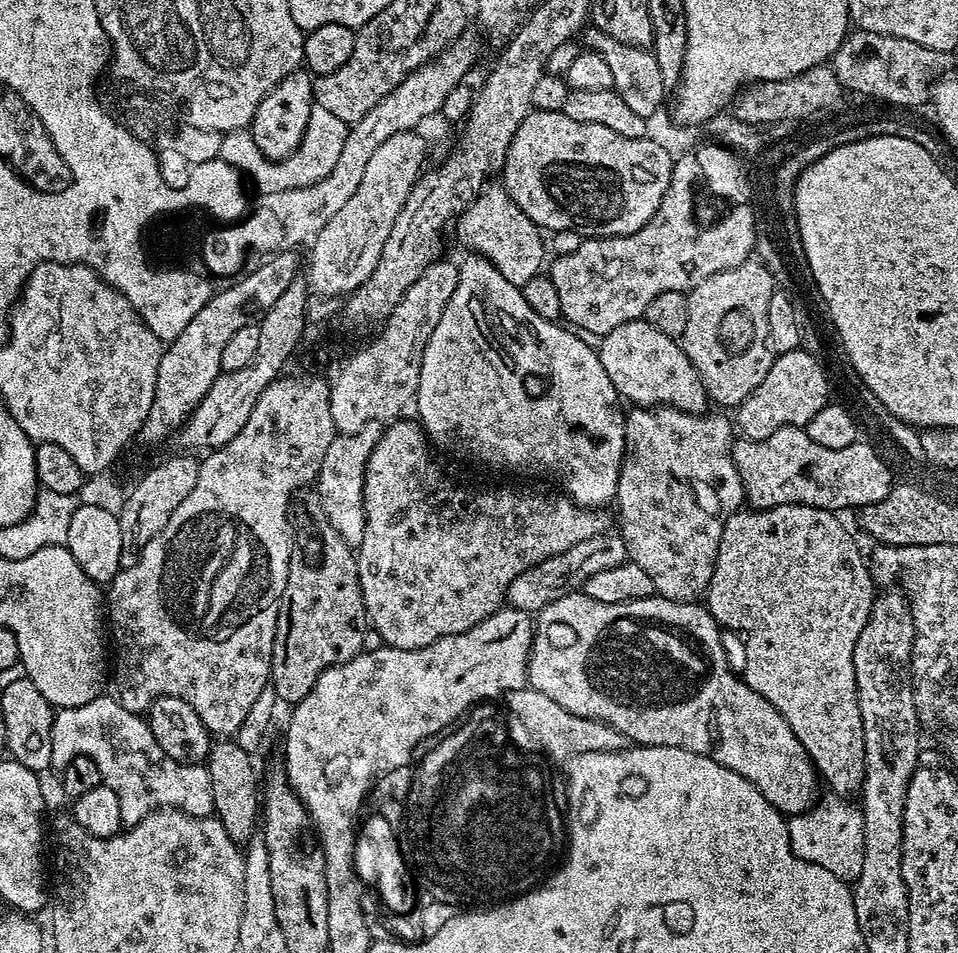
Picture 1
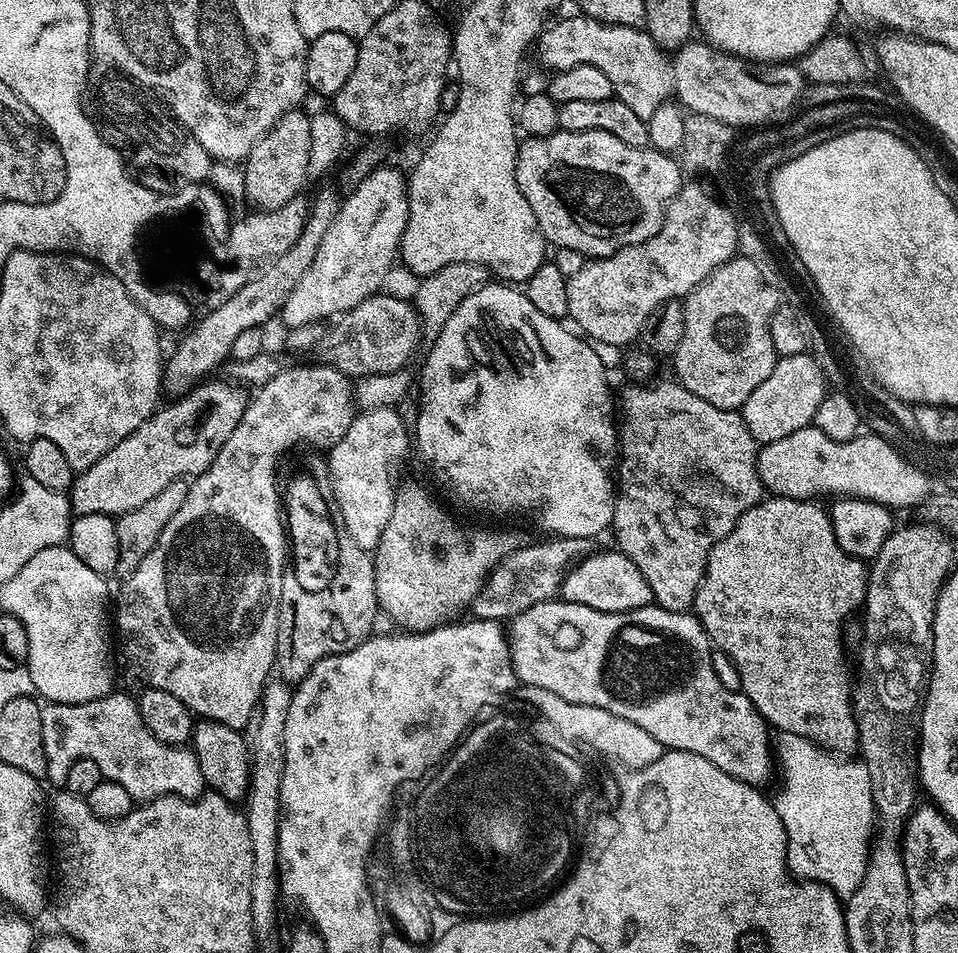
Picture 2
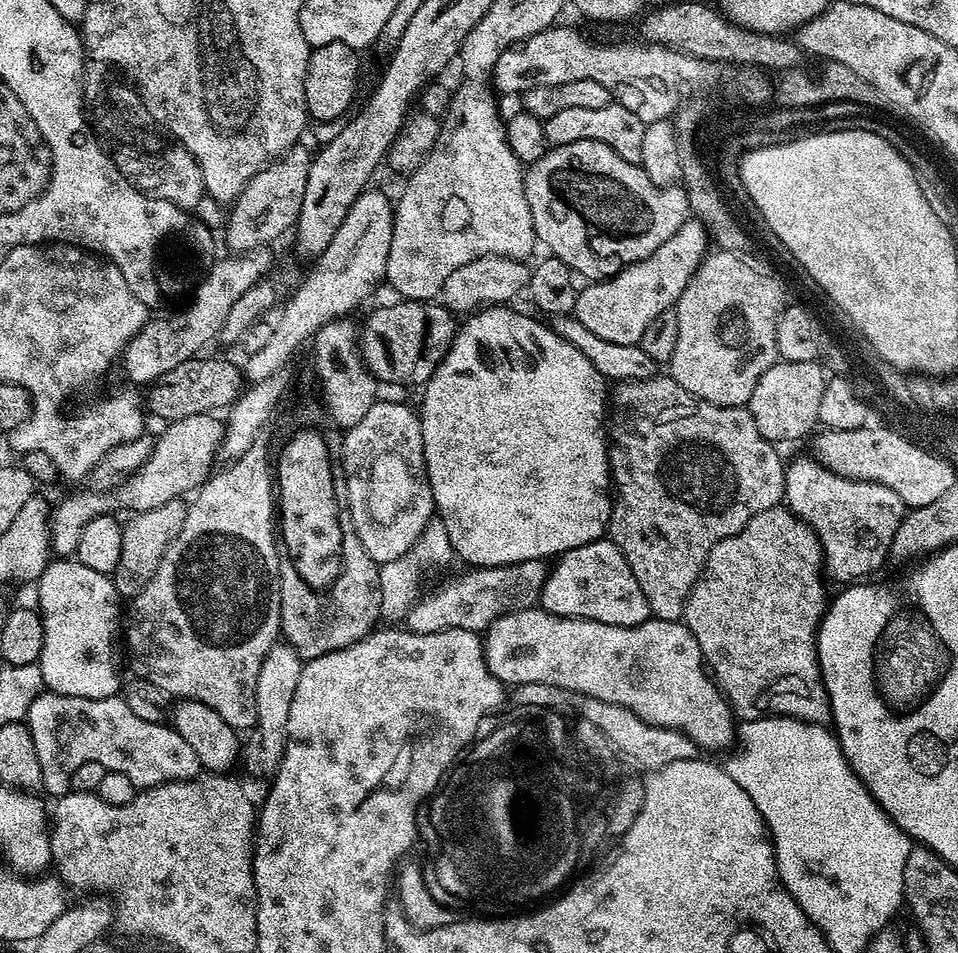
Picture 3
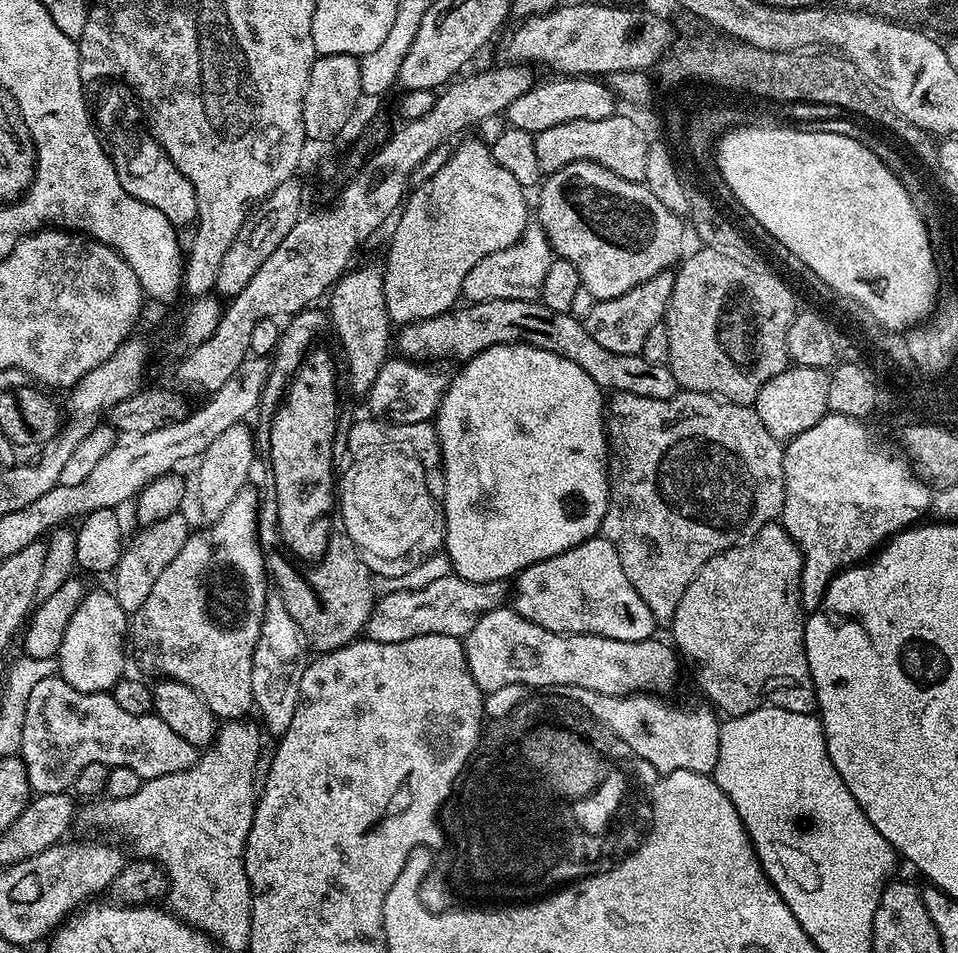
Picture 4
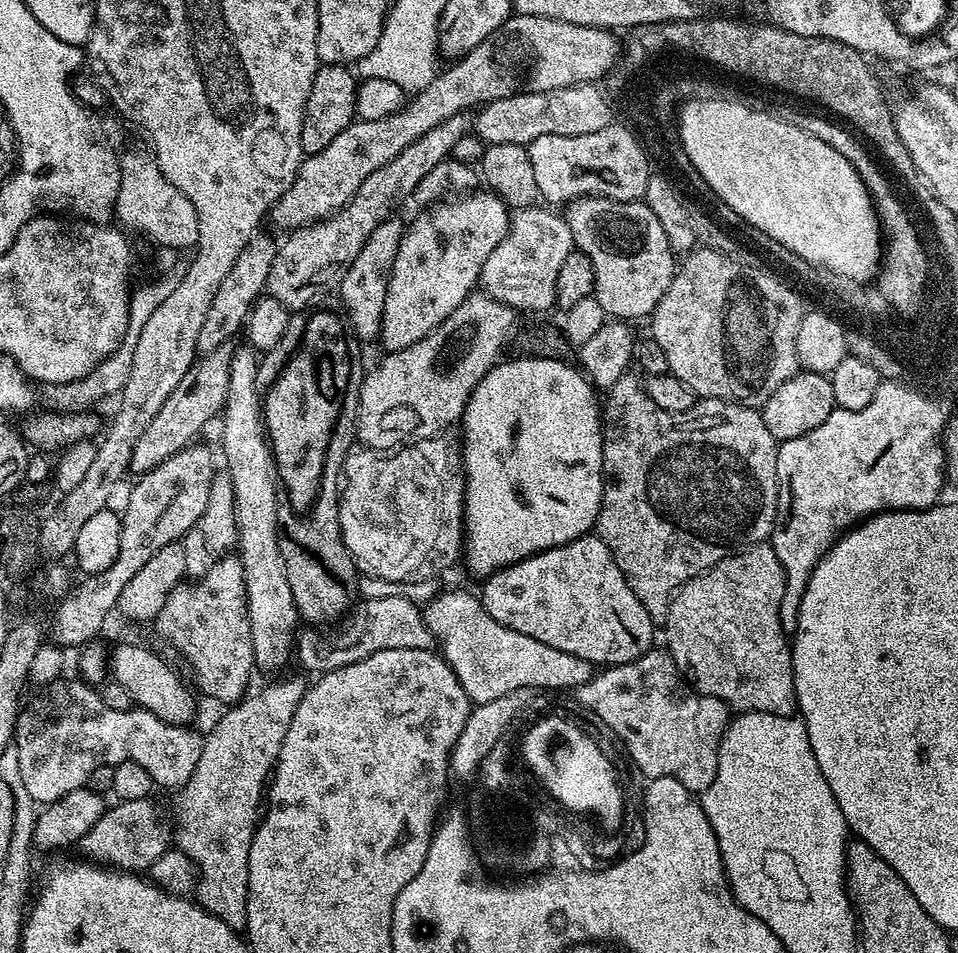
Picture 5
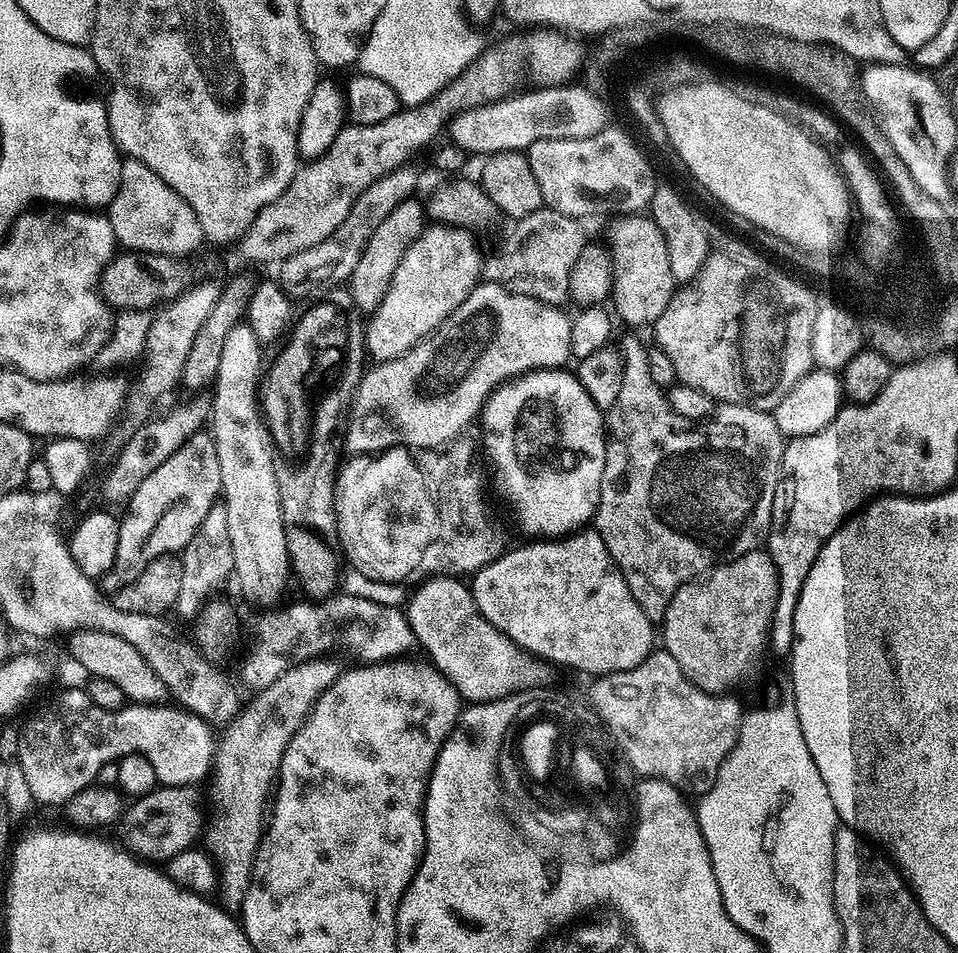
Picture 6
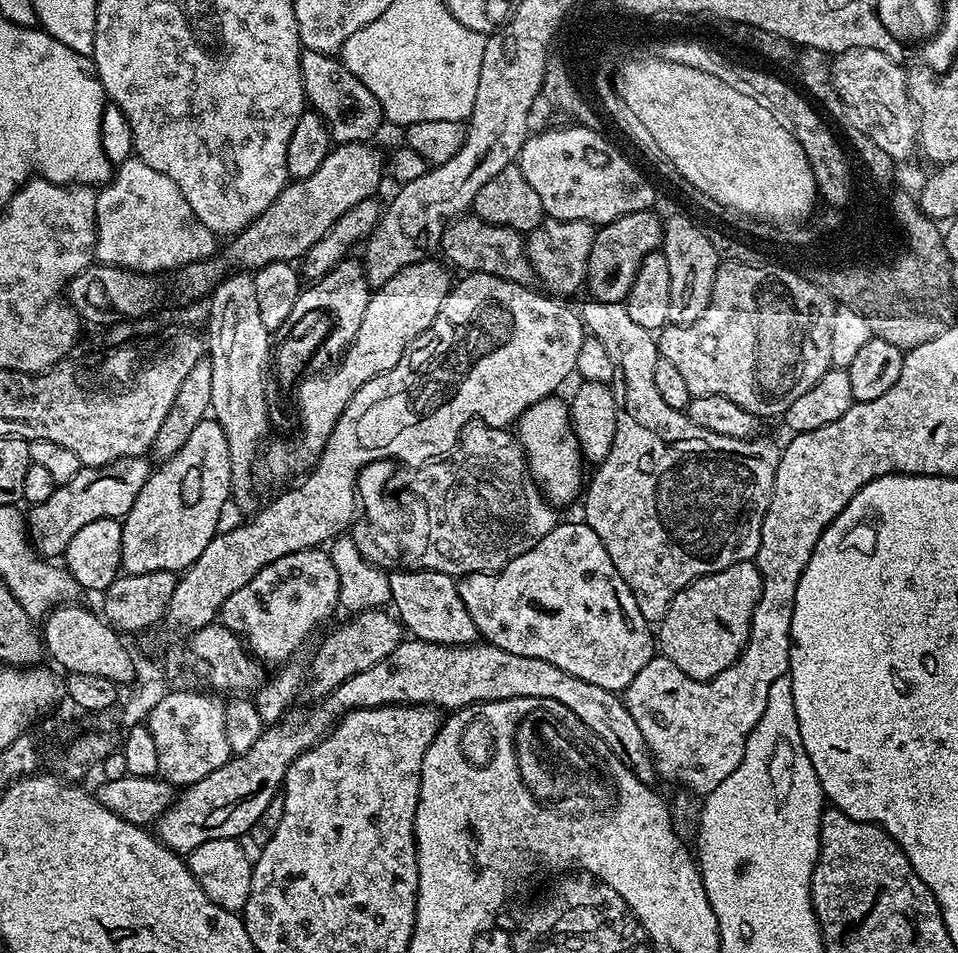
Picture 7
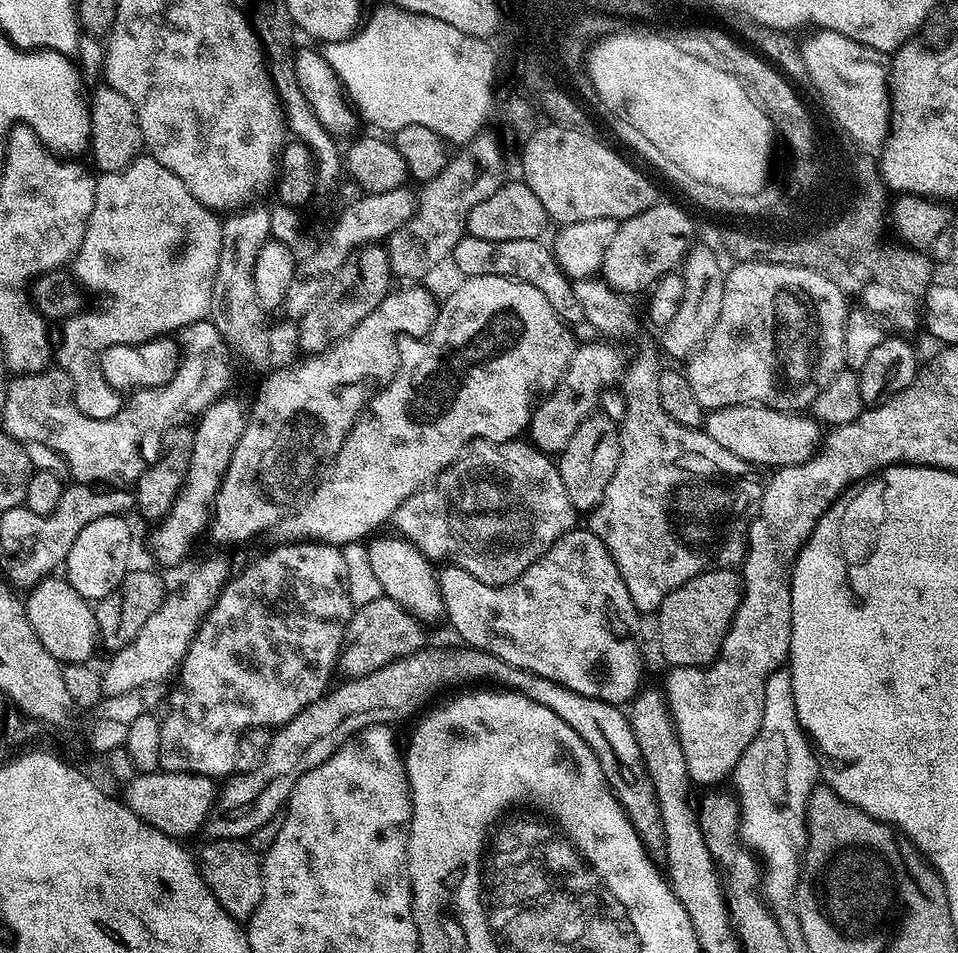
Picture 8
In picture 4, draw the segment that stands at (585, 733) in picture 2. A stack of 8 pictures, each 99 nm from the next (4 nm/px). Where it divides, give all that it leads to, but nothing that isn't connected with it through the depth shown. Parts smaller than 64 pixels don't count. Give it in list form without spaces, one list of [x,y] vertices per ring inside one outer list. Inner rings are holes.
[[[570,686],[563,689],[562,694],[570,698],[570,702],[578,702],[586,710],[590,710],[590,714],[598,718],[598,722],[602,722],[615,736],[622,738],[622,742],[626,742],[626,746],[634,750],[638,759],[646,761],[657,773],[674,770],[715,773],[721,721],[716,720],[717,713],[711,707],[679,708],[676,704],[667,704],[664,701],[667,699],[656,694],[607,696],[594,690],[582,690],[582,686]]]

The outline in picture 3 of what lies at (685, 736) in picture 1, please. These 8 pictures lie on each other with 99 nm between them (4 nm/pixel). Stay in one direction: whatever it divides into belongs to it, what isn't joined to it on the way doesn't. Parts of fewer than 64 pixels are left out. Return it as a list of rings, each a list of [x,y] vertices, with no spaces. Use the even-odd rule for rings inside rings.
[[[533,606],[521,612],[508,612],[495,620],[488,627],[483,642],[488,668],[505,686],[545,684],[598,698],[622,706],[654,726],[686,734],[700,750],[709,748],[712,752],[720,752],[723,748],[731,749],[737,739],[738,728],[735,723],[732,725],[734,713],[728,699],[706,671],[698,642],[683,622],[650,618],[638,626],[610,626],[593,620],[555,616]]]

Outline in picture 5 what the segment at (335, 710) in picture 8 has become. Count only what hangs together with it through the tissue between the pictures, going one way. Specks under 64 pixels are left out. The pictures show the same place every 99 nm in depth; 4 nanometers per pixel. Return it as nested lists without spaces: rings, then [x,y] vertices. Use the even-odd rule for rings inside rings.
[[[155,799],[122,800],[105,807],[102,818],[86,830],[79,842],[79,851],[85,852],[89,861],[119,868],[125,872],[143,873],[152,863],[167,852],[174,840],[174,824],[155,804]]]

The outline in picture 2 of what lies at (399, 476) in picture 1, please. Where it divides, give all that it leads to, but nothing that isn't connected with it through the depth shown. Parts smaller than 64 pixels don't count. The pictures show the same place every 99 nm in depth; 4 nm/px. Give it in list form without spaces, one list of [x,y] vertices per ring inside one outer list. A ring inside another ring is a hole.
[[[416,484],[409,488],[401,487],[396,493],[396,505],[390,514],[390,522],[386,522],[386,530],[382,530],[382,538],[374,549],[372,565],[379,611],[383,615],[385,612],[394,623],[401,624],[404,632],[428,632],[431,628],[439,628],[441,624],[449,623],[471,609],[474,598],[482,590],[484,580],[513,547],[510,533],[464,533],[463,526],[456,524],[455,518],[446,509],[439,508],[426,489]]]

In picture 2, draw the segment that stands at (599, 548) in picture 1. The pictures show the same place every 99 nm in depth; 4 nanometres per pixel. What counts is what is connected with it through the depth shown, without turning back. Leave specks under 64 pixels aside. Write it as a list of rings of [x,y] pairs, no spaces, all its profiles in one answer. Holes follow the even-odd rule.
[[[544,538],[541,544],[528,544],[525,548],[513,547],[484,580],[482,590],[472,603],[471,615],[477,620],[508,622],[538,602],[557,599],[569,570],[575,568],[593,548],[592,540],[582,538]]]

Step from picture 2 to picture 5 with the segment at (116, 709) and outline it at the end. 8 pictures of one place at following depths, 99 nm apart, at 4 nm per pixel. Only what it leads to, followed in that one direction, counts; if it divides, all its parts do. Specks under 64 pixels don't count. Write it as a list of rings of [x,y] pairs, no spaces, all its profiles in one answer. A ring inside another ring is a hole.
[[[59,678],[37,691],[37,696],[21,707],[20,715],[16,718],[14,743],[18,748],[19,769],[22,770],[23,785],[37,805],[52,804],[62,798],[62,794],[85,787],[91,772],[103,764],[118,765],[127,760],[138,762],[138,766],[145,767],[149,772],[153,785],[160,787],[161,784],[171,790],[179,789],[190,774],[194,774],[194,766],[198,766],[204,745],[201,733],[191,732],[193,729],[183,724],[164,722],[152,712],[145,712],[136,706],[130,710],[110,710],[93,685],[79,679],[66,679]]]

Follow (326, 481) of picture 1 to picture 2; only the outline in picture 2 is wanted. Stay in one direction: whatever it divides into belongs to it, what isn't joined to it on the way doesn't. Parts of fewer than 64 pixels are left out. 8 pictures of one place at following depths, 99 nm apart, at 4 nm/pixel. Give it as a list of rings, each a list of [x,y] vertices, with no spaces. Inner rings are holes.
[[[395,407],[391,408],[365,408],[353,419],[350,430],[342,434],[340,441],[333,448],[327,449],[328,476],[332,479],[330,496],[334,501],[338,514],[354,542],[365,550],[374,550],[382,538],[382,530],[386,530],[386,522],[390,522],[390,514],[396,505],[398,484],[392,481],[396,467],[408,456],[410,448],[410,428],[404,425],[402,417],[396,413]]]

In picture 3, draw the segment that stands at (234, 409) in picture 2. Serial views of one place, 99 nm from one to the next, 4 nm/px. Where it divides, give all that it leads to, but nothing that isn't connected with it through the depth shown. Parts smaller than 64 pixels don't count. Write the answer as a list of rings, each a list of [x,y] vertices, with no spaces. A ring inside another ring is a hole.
[[[212,412],[171,421],[160,437],[155,437],[152,452],[136,472],[124,477],[111,490],[99,494],[76,492],[51,509],[48,522],[51,551],[60,558],[75,557],[78,538],[94,518],[115,513],[115,508],[129,508],[129,513],[149,512],[162,502],[179,500],[195,493],[213,475],[212,463],[218,460],[220,444],[224,440],[225,421]]]

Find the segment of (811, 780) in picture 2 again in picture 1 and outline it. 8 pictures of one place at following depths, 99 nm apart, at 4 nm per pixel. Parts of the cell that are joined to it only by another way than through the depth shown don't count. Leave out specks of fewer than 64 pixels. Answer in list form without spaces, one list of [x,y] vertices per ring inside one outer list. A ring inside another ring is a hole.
[[[835,794],[821,795],[807,812],[788,820],[788,845],[798,858],[806,862],[814,862],[814,866],[822,866],[822,870],[830,870],[839,880],[854,882],[858,874],[862,874],[862,858],[864,857],[864,813],[859,807],[852,805],[851,799]]]

